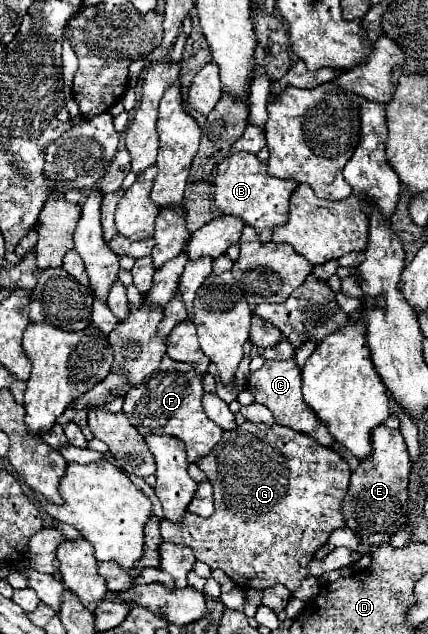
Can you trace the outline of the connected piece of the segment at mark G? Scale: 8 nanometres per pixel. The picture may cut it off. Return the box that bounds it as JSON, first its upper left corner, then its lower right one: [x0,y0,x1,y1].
[161,422,351,592]

